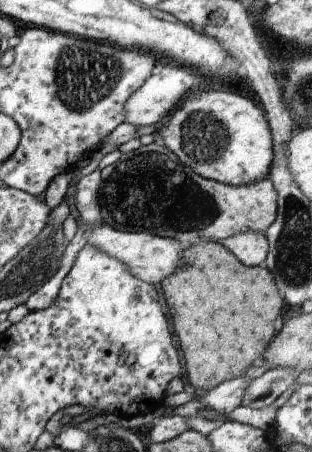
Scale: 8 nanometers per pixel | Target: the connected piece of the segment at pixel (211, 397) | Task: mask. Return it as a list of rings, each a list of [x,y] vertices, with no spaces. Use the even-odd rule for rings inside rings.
[[[244,377],[226,380],[218,384],[218,387],[213,388],[211,392],[201,393],[200,401],[207,408],[213,408],[217,412],[229,414],[242,404],[251,382],[253,382],[253,379]]]

